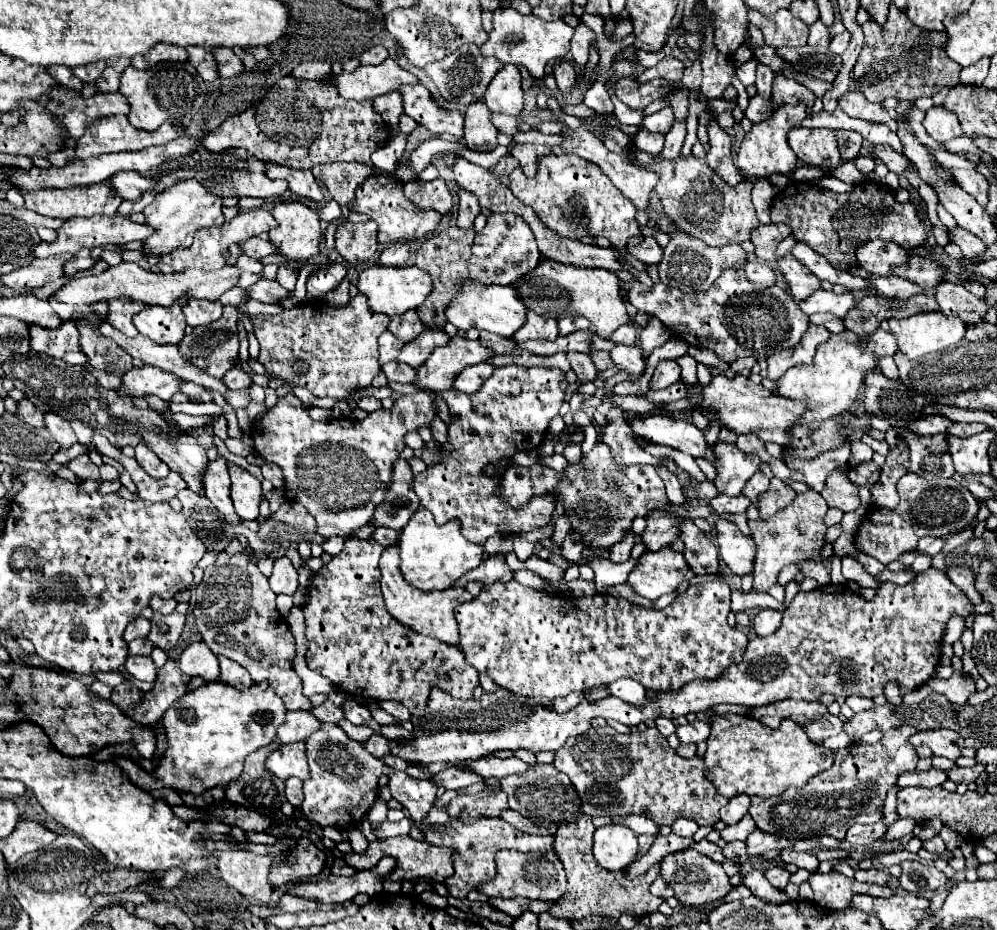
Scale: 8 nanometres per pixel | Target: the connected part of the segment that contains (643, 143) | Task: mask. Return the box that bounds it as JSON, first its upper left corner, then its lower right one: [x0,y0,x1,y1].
[638,133,664,153]

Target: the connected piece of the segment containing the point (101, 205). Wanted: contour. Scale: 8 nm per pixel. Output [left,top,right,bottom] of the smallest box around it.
[24,183,122,217]

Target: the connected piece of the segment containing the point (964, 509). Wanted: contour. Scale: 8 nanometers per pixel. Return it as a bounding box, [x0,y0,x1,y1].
[856,471,980,565]

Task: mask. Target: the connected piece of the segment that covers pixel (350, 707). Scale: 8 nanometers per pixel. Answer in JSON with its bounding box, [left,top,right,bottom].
[342,699,372,725]

